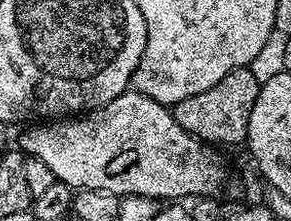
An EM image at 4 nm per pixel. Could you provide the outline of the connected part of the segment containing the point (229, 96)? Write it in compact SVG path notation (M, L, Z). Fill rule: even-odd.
M250 67L234 68L217 86L209 86L209 90L201 90L201 94L189 94L189 98L181 98L171 108L171 116L191 136L196 136L208 146L219 144L240 144L247 138L247 123L257 98L261 81L253 78Z

